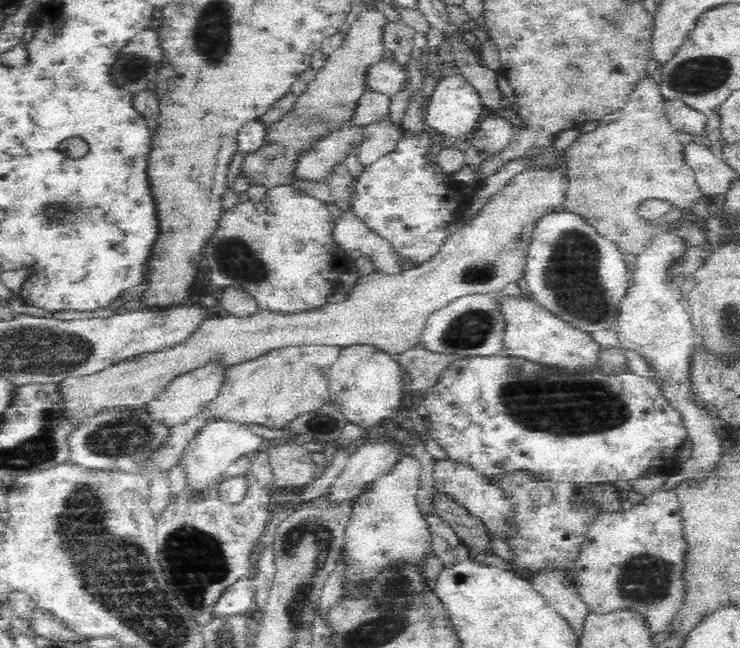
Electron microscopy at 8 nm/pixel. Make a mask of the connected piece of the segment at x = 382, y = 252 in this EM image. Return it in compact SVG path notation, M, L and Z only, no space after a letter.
M353 210L345 211L341 217L336 218L335 241L339 242L341 248L348 254L352 250L360 250L363 254L367 254L376 273L383 276L402 276L406 269L413 266L409 258L402 256L387 238L382 238L370 230L368 225L361 218L358 218Z

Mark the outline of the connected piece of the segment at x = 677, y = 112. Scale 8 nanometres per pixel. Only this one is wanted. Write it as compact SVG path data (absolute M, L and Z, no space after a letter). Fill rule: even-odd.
M665 99L663 102L663 112L670 124L677 130L683 130L693 135L700 135L705 131L706 115L690 108L680 99Z

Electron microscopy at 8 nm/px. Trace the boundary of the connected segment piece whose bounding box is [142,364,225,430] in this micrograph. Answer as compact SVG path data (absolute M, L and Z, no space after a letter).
M208 364L204 368L198 370L188 371L188 374L182 374L175 380L172 380L158 397L142 408L146 411L146 415L155 422L161 424L165 428L174 429L175 427L182 426L195 414L202 412L206 403L213 400L219 392L219 387L223 382L223 373L225 370L219 368L216 364Z

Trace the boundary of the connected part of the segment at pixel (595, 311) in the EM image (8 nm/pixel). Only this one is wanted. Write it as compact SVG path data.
M564 211L548 214L536 225L521 285L530 291L531 298L544 310L572 325L572 328L591 333L615 325L620 303L631 285L631 267L622 259L622 253L614 242L598 234L578 214Z

